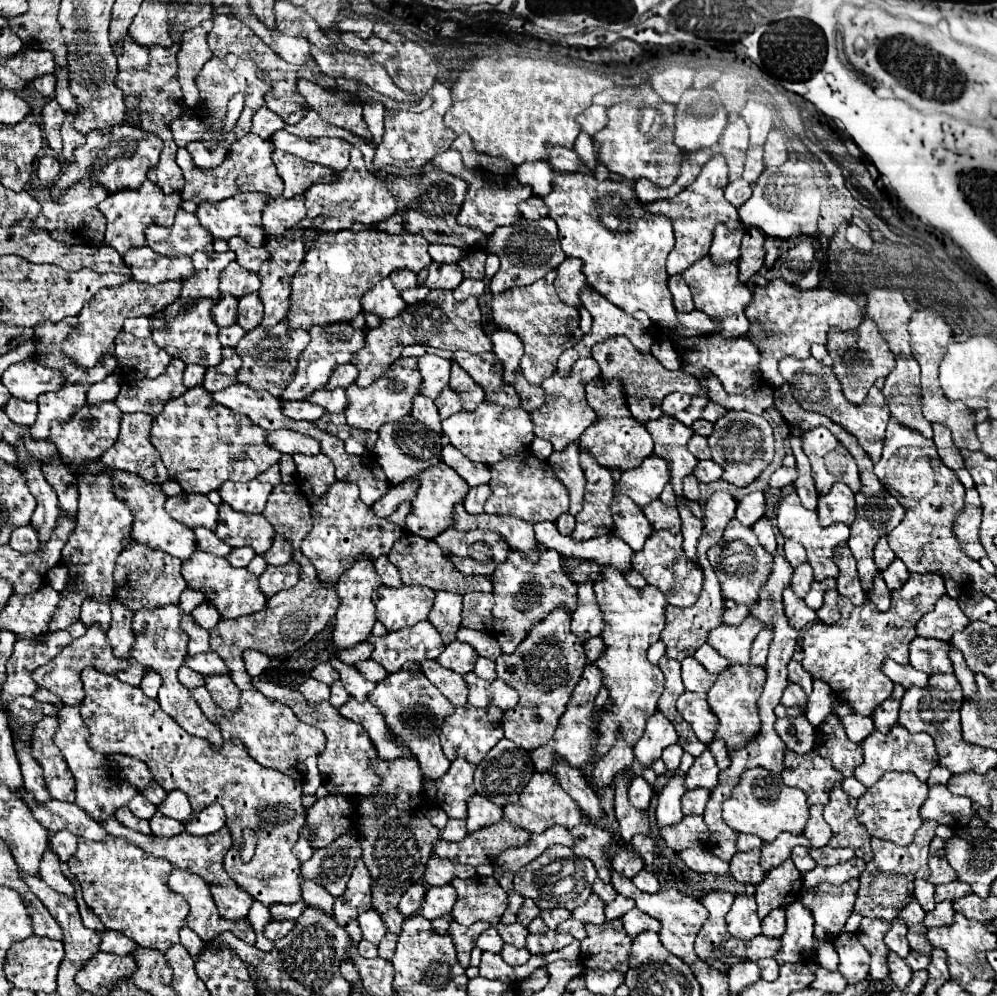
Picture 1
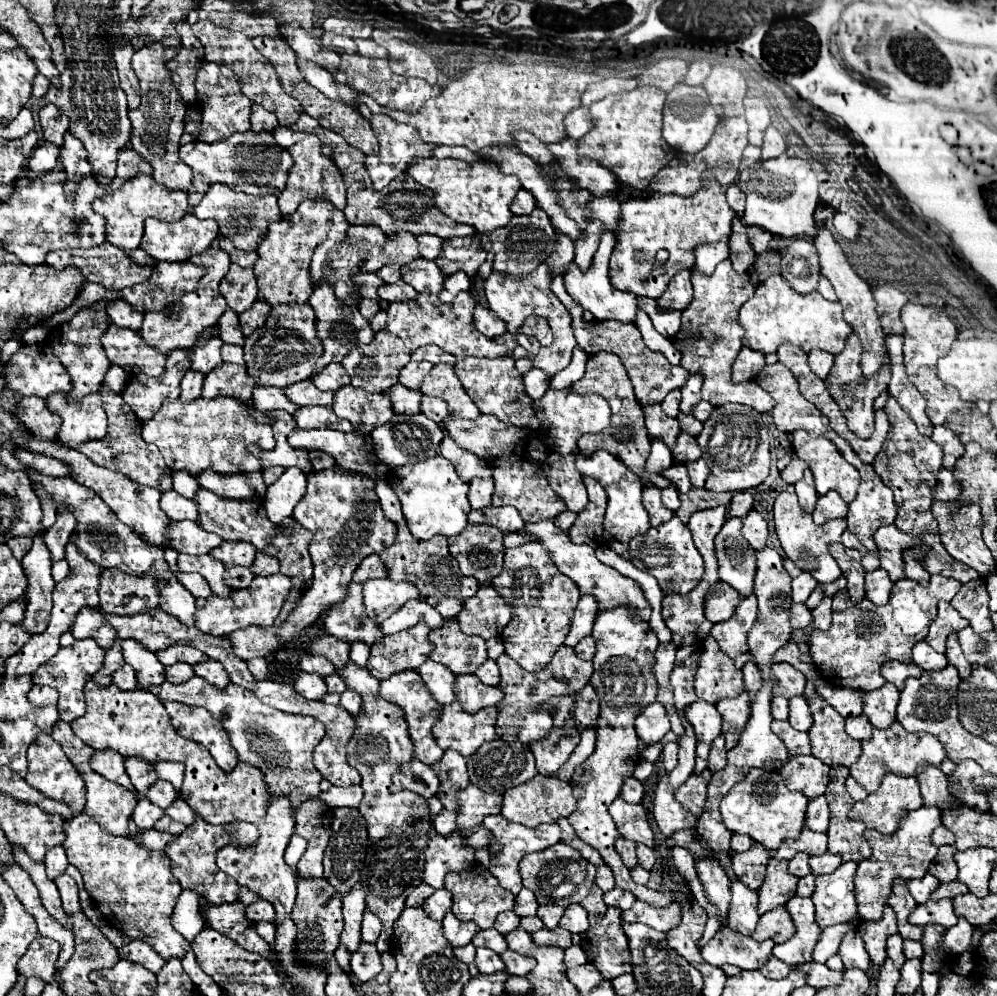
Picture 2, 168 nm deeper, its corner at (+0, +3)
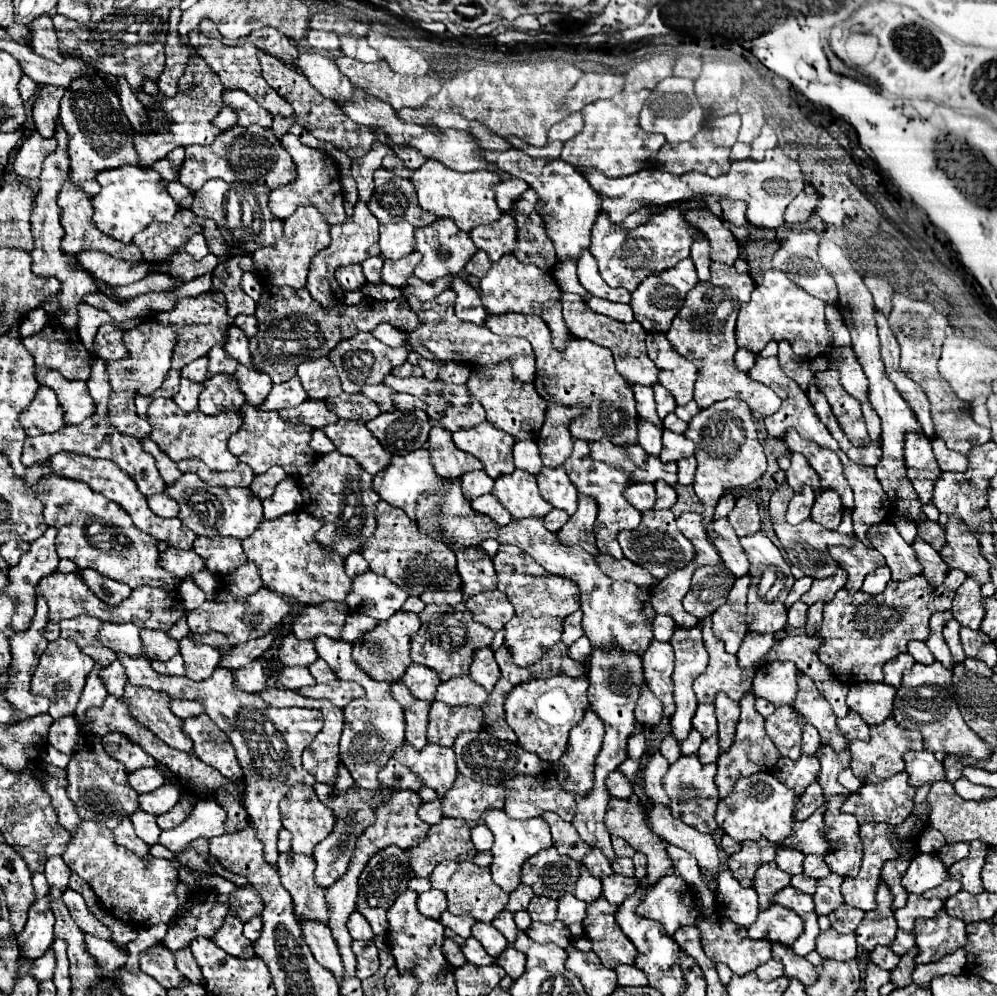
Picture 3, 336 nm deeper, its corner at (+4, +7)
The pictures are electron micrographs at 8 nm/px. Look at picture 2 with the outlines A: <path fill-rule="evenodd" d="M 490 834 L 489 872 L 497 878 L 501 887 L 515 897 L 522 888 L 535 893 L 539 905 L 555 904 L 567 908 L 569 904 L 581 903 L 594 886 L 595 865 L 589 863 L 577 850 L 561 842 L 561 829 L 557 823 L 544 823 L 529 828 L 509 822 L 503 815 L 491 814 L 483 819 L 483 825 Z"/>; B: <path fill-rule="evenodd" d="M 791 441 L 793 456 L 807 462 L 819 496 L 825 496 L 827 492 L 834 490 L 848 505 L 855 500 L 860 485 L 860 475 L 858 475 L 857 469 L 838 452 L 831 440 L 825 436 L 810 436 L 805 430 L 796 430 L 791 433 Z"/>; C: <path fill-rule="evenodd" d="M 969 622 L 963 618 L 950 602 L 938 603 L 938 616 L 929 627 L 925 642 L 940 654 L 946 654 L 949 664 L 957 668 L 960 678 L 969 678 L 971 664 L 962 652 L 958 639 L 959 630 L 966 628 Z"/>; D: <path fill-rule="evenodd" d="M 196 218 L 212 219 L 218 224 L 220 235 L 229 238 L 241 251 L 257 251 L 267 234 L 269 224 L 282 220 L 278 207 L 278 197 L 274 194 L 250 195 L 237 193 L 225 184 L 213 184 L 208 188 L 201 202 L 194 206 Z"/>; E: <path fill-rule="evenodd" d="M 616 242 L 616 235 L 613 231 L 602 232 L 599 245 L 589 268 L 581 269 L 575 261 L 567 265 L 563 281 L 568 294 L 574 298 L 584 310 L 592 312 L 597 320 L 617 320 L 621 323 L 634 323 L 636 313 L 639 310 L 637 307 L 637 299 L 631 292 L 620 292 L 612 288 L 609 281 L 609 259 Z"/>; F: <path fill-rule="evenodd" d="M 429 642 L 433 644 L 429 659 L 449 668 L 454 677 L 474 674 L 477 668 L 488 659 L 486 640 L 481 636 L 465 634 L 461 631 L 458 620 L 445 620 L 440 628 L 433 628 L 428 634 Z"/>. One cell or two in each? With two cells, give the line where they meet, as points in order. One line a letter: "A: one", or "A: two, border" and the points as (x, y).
A: two, border (560, 841), (543, 849), (527, 853), (520, 860), (518, 870), (521, 883), (524, 886)
B: one
C: two, border (957, 633), (951, 631), (946, 637), (945, 652)
D: one
E: one
F: one

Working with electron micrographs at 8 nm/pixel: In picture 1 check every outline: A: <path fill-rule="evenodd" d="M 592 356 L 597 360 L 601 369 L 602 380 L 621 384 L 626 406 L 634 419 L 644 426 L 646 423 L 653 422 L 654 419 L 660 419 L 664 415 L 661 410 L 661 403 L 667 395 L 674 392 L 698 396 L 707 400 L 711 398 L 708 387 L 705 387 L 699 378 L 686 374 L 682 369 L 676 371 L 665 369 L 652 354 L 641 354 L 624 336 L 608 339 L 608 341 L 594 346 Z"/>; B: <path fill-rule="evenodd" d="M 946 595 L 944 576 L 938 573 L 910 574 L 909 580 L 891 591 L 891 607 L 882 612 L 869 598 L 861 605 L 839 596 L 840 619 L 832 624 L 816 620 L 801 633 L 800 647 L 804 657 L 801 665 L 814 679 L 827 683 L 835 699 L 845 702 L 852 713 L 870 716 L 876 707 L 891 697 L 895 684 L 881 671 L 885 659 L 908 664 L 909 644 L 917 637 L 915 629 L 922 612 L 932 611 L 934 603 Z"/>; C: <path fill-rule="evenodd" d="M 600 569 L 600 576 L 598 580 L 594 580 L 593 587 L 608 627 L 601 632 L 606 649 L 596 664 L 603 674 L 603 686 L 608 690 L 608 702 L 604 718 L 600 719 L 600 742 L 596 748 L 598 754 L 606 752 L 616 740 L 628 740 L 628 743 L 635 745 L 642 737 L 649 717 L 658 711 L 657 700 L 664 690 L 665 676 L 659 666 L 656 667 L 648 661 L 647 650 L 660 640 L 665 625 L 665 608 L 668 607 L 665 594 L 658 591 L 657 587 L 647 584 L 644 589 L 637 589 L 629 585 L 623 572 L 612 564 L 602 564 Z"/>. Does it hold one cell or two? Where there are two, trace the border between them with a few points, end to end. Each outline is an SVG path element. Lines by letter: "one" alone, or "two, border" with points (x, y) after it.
A: one
B: one
C: one

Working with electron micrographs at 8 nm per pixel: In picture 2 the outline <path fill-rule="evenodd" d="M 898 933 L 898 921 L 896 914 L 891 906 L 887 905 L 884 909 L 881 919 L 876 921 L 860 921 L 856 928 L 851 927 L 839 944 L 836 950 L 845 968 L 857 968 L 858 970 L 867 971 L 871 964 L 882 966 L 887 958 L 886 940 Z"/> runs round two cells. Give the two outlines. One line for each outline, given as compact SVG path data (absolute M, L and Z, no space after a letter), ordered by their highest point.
M887 905L881 919L876 921L860 921L855 928L862 936L865 951L872 964L882 966L887 958L886 940L898 933L898 921L891 906Z
M853 927L843 935L836 953L841 957L845 968L867 971L872 964L869 955L865 951L861 934Z

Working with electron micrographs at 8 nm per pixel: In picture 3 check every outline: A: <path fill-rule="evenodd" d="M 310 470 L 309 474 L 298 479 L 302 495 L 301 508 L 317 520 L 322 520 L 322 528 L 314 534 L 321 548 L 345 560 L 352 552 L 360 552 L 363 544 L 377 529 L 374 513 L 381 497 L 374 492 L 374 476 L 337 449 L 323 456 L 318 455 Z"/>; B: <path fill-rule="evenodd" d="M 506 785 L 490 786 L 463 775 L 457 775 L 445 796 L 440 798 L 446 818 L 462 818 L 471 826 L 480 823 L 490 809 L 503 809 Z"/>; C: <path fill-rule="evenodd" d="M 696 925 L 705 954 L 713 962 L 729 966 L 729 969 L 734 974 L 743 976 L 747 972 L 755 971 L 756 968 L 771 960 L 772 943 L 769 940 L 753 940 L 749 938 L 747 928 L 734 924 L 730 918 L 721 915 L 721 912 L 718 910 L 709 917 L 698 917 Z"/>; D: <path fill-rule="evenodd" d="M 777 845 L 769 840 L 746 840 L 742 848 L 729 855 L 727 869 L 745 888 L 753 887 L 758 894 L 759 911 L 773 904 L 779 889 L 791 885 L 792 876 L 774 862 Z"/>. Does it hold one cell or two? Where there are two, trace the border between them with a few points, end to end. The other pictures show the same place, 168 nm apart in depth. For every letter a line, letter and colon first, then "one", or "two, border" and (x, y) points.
A: one
B: one
C: one
D: two, border (773, 861), (770, 860), (764, 863), (754, 873), (752, 886)

